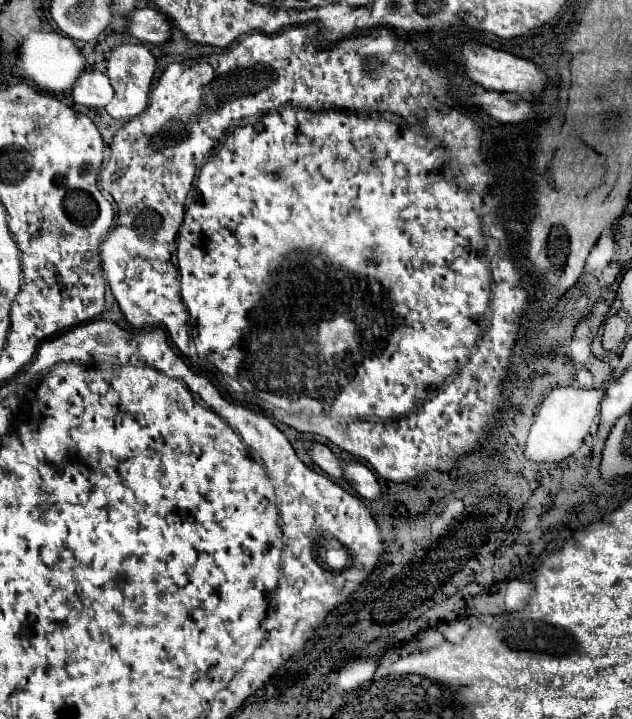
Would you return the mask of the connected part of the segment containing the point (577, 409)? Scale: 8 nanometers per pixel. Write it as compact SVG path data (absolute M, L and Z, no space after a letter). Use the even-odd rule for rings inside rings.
M558 387L554 389L540 405L536 419L530 427L524 457L532 463L560 463L574 455L584 437L588 435L594 417L598 415L598 403L604 397L606 387L600 389L574 389L574 387Z

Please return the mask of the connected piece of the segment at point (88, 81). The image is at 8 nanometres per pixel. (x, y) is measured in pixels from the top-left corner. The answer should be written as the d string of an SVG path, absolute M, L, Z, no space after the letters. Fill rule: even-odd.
M84 71L74 83L72 97L78 105L84 107L106 107L114 97L108 77L100 71Z

